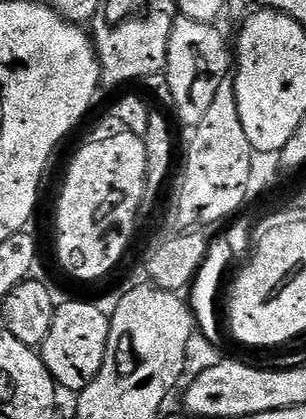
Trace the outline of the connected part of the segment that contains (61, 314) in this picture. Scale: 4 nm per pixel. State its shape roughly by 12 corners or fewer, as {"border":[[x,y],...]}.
{"border":[[61,300],[38,352],[78,395],[106,355],[109,314]]}

